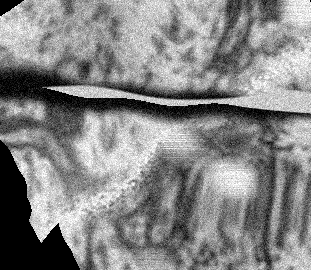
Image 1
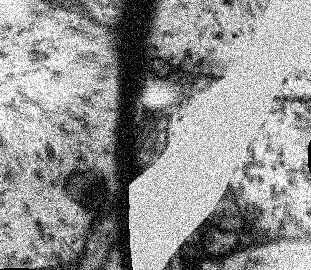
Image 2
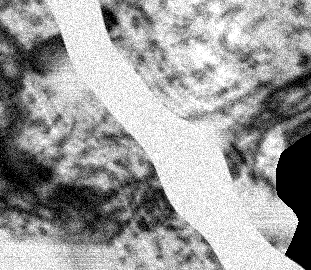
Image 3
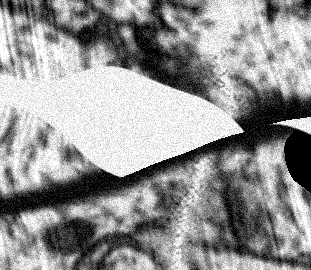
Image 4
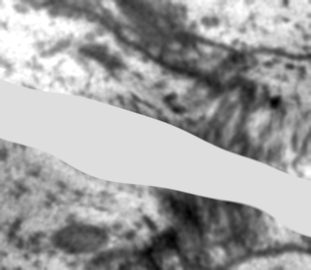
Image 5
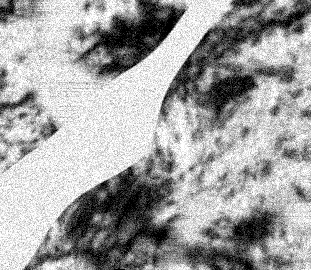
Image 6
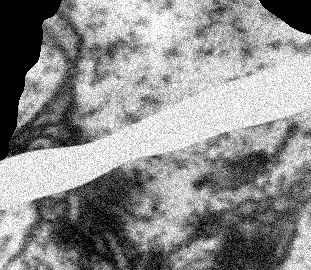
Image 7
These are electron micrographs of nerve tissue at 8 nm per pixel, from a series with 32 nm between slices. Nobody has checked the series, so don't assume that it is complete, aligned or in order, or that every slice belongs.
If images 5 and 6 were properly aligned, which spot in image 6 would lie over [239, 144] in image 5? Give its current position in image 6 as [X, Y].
[100, 193]

